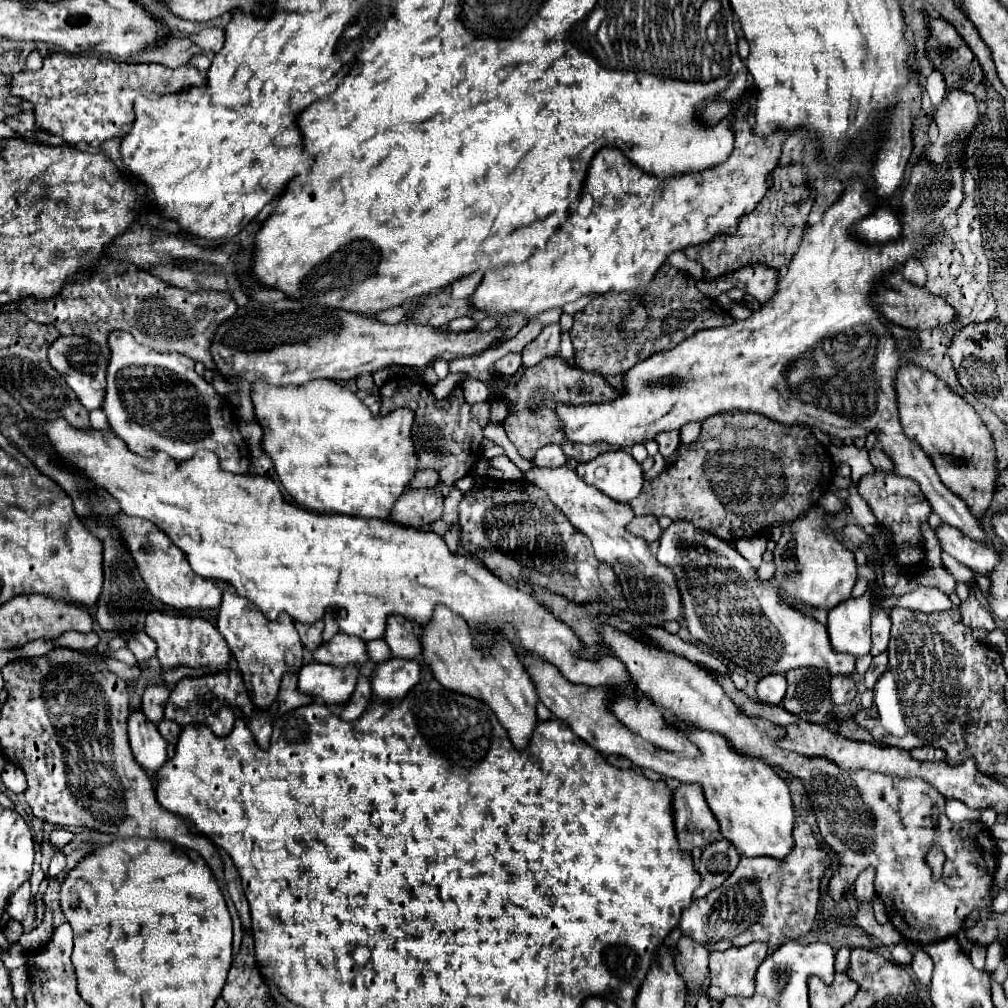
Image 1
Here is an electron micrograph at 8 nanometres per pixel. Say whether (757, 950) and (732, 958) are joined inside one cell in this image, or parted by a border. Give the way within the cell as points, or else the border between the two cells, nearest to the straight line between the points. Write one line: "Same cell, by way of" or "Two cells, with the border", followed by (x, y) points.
Same cell, by way of (744, 956)

